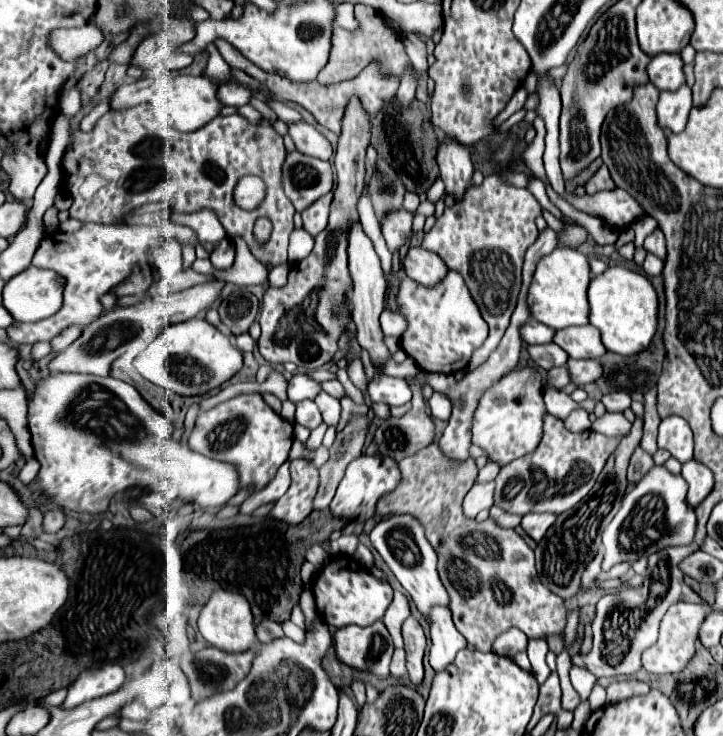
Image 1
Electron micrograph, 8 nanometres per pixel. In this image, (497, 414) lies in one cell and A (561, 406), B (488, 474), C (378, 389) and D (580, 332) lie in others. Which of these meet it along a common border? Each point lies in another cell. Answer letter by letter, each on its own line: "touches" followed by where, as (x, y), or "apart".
A: touches (544, 401)
B: touches (495, 462)
C: apart
D: apart

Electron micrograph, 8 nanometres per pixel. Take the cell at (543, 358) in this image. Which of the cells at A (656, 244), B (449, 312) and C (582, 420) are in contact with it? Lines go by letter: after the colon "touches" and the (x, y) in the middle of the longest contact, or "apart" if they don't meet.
A: apart
B: apart
C: apart

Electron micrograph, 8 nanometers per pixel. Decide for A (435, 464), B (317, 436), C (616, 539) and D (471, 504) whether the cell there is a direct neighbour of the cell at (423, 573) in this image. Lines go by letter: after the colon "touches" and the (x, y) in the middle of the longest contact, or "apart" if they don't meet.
A: touches (428, 543)
B: apart
C: apart
D: apart

